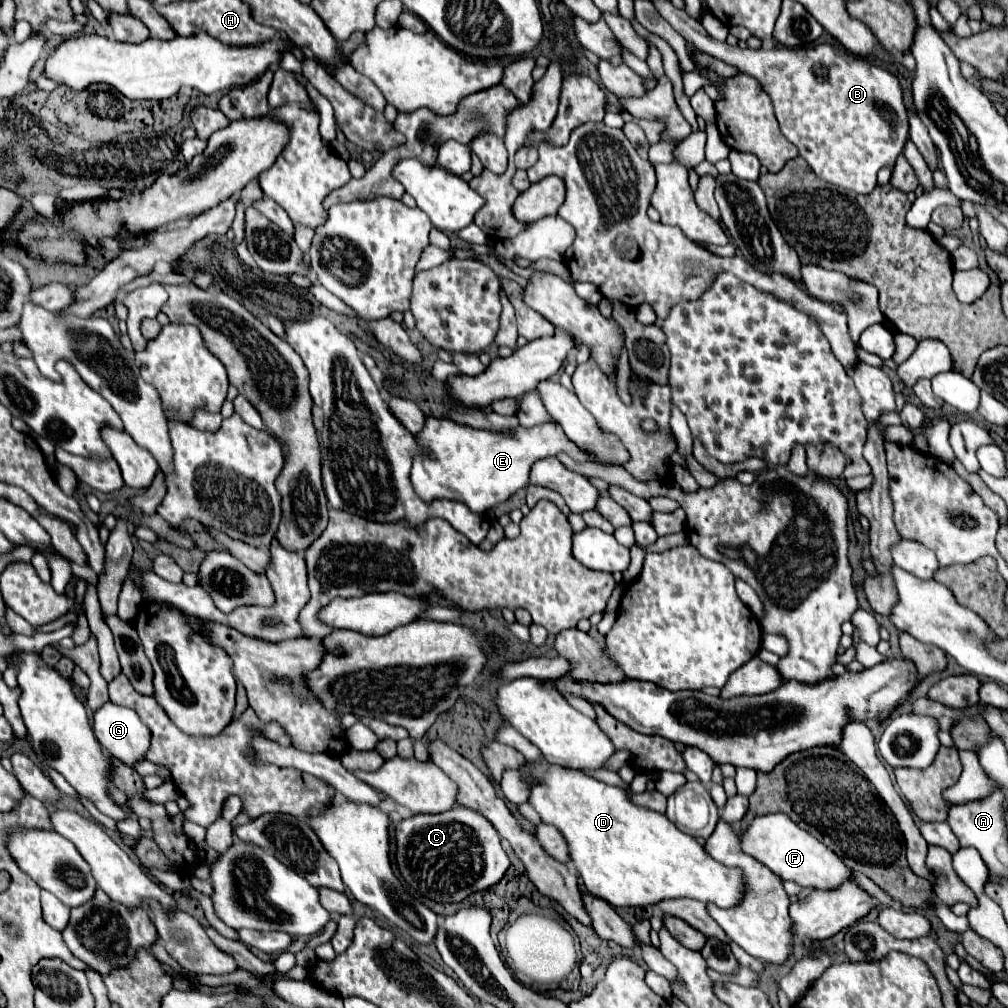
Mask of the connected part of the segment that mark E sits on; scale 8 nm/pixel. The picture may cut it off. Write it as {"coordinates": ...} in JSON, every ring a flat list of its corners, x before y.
{"coordinates":[[427,417,421,435,417,435,419,443,435,455,431,457,415,457,411,481,415,493,423,497,423,501,433,499,455,499,463,501,471,511,485,513,491,507,507,501,519,489,529,485,531,465,547,455,567,453,573,461,585,463,591,461,587,453,583,453,573,441,567,439,563,429,557,423,543,423,531,429,517,427,513,433,495,433,473,427,461,427,451,419]]}

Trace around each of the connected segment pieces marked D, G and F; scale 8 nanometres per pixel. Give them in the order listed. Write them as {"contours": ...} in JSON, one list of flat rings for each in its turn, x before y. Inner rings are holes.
{"contours":[[[545,759,537,763,527,763,521,771,541,781,541,785,535,785,531,789,529,803,537,809,537,813,545,823,555,825,563,833,563,837,569,843,571,861,579,871,579,875,583,877,589,893,605,899,615,907,643,907,643,905,655,905,665,899,681,899,681,897,697,899,703,903,715,903,721,909,731,909,741,905,747,893,741,869,729,869,717,863,697,839,679,831,663,813,631,803,625,789,607,785,575,769,569,771,559,765,551,765]],[[111,701,101,705,93,713,91,727,101,747,125,765,143,759,149,749,149,729,141,723,137,713,127,707,113,705]],[[773,813,773,815,761,815,751,821,751,825,743,831,739,829,739,845,741,851,769,867,773,873,777,873,783,881,795,881,801,887,811,889,835,889,843,881,851,879,851,869,821,841,811,837,807,831,797,827,787,815]]]}

